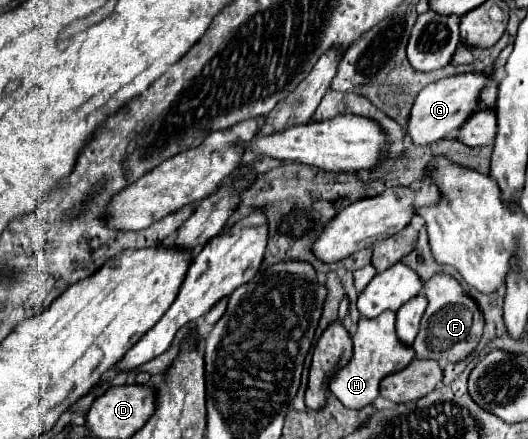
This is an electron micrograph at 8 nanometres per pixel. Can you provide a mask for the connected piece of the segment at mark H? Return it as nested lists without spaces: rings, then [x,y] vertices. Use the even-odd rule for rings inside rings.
[[[382,312],[378,318],[360,318],[358,320],[358,332],[354,334],[354,356],[350,358],[350,362],[340,368],[328,382],[330,392],[346,406],[346,408],[354,408],[360,410],[364,406],[368,406],[376,396],[378,396],[378,384],[384,376],[394,374],[402,368],[406,368],[412,358],[414,352],[410,346],[404,346],[398,336],[396,336],[396,328],[394,328],[394,312]]]

